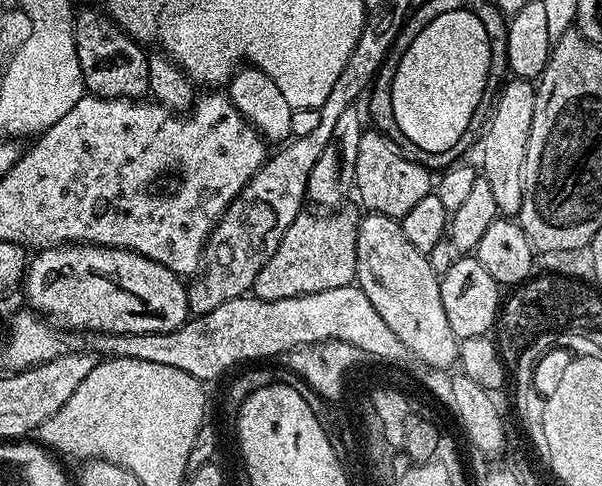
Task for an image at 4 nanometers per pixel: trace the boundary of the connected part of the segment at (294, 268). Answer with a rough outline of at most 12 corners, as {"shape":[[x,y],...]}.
{"shape":[[349,206],[287,226],[251,292],[295,298],[357,279]]}

